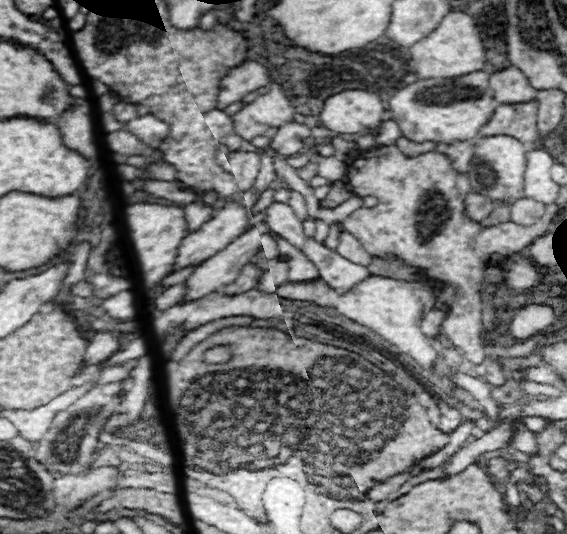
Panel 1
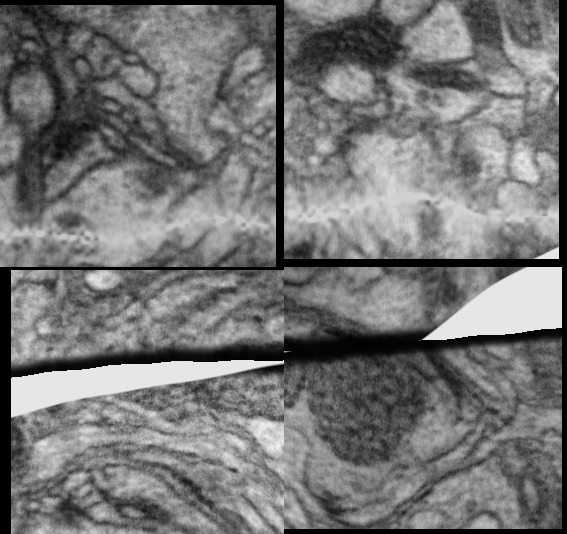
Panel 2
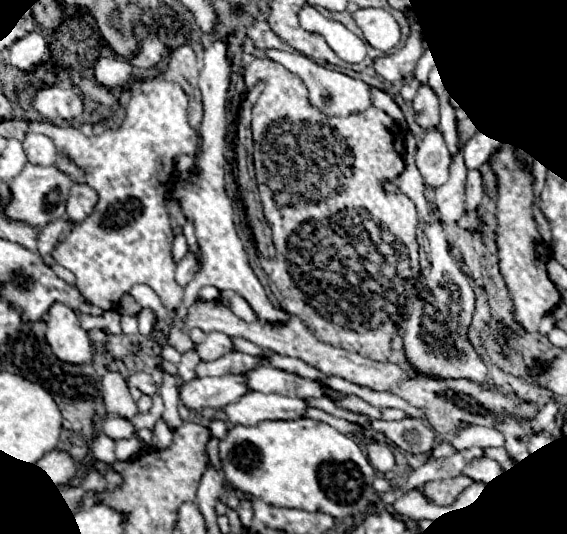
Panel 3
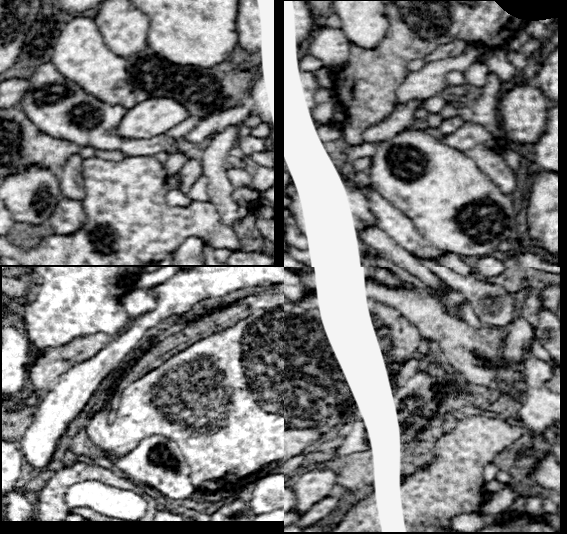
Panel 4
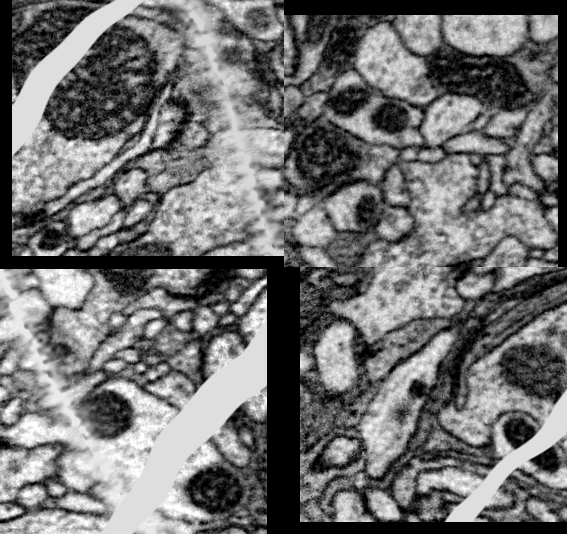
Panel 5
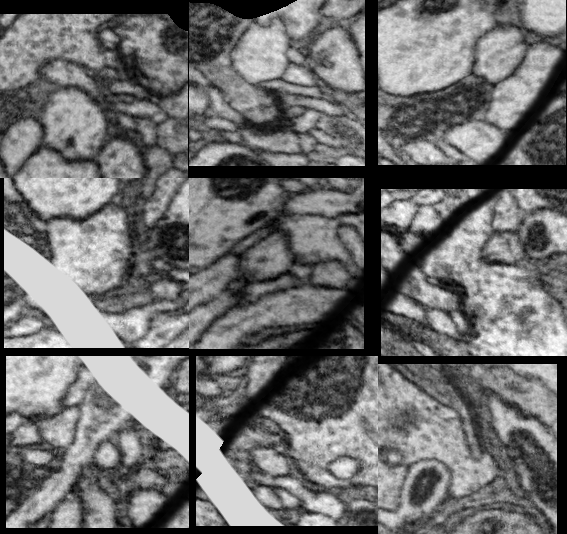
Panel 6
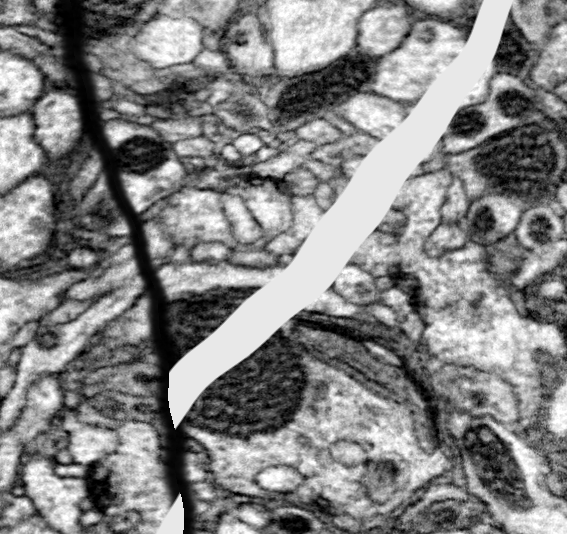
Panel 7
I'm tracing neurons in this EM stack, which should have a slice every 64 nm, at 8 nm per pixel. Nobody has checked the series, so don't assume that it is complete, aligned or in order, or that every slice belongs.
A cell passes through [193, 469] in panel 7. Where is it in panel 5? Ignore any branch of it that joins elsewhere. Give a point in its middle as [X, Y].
[133, 183]

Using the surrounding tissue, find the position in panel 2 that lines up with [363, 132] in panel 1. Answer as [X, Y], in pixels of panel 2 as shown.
[356, 101]

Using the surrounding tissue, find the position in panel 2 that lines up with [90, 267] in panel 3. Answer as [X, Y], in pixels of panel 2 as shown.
[393, 156]

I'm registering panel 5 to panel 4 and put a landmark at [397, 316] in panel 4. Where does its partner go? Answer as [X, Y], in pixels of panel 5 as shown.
[153, 26]

